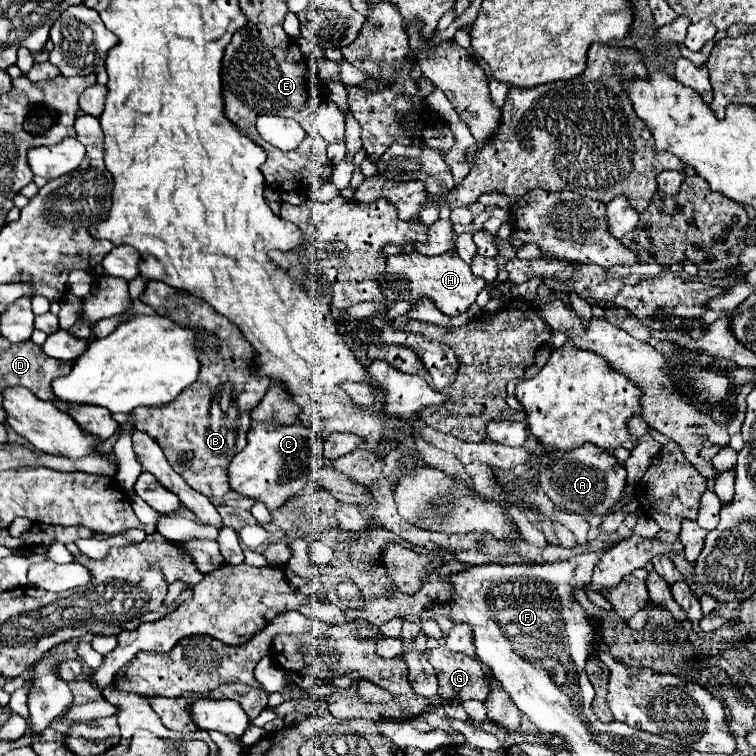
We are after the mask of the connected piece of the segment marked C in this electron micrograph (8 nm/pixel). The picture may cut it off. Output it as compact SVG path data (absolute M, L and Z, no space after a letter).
M301 422L271 424L271 428L253 424L247 434L247 446L229 464L229 484L233 490L261 500L269 510L275 510L295 496L295 492L301 492L309 484L309 474L323 466L325 458L323 450L319 450L319 434L313 428Z

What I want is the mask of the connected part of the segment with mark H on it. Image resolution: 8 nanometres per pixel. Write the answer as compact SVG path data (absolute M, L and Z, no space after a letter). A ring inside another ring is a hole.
M417 252L391 256L387 258L385 274L379 276L379 284L391 302L405 300L409 304L415 304L421 296L429 296L435 306L447 316L465 314L471 304L475 304L479 292L485 288L485 280L477 278L471 272L469 264L465 264L457 254L453 256L453 252L443 252L439 256L421 256Z

